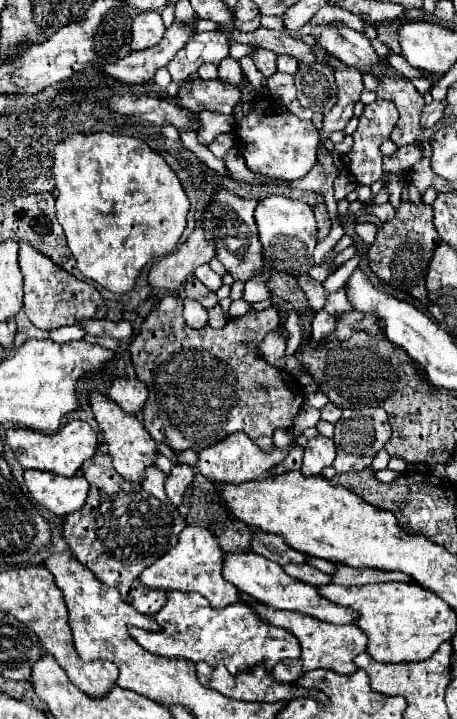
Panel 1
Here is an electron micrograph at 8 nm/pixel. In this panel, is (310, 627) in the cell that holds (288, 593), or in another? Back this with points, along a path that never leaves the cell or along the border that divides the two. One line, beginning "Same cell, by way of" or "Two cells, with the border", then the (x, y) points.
Two cells, with the border (239, 591), (246, 592), (259, 602), (279, 610), (298, 612), (299, 614), (306, 614), (307, 616), (335, 624), (354, 624)

